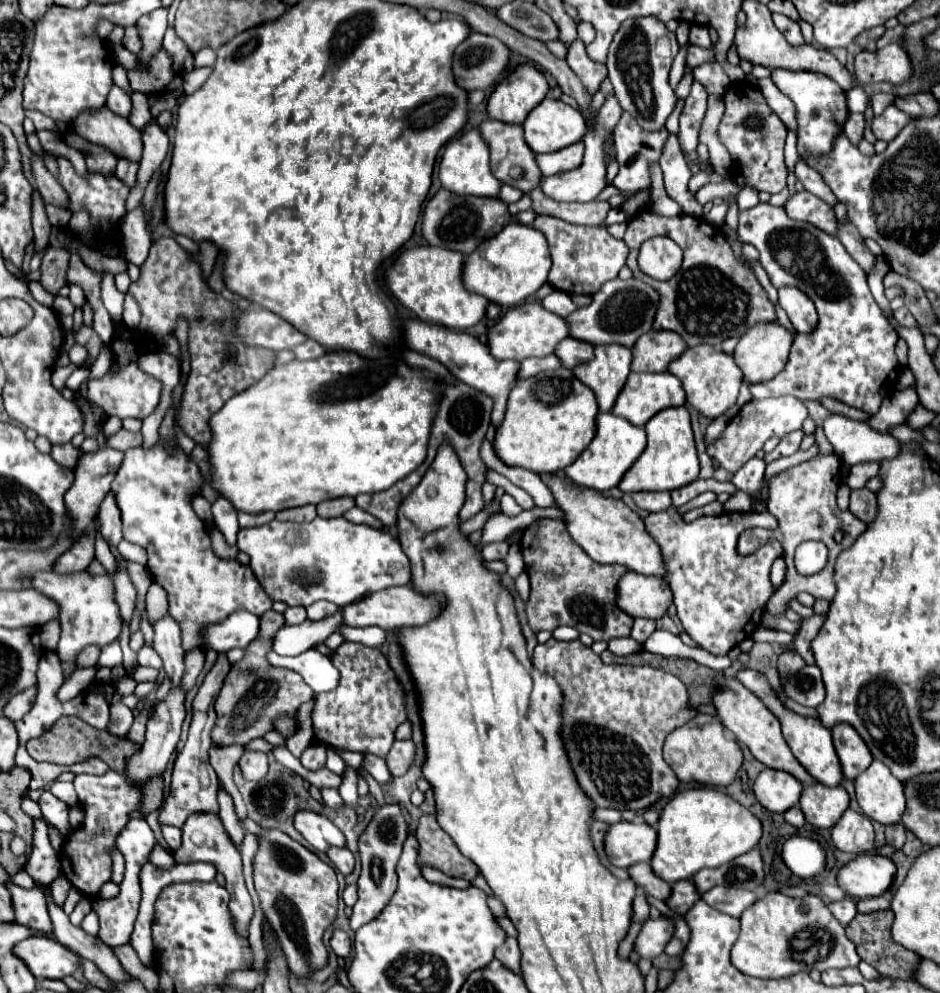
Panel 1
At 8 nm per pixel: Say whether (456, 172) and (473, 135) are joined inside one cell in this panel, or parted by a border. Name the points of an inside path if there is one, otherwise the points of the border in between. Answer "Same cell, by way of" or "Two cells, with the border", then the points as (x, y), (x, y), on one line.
Same cell, by way of (471, 154)

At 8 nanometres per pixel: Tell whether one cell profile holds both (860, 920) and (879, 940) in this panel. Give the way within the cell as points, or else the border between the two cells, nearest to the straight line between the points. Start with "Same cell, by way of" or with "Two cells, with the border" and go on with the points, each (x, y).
Same cell, by way of (870, 931)

